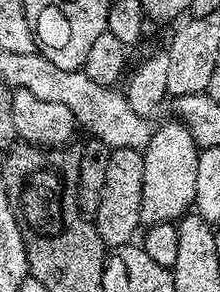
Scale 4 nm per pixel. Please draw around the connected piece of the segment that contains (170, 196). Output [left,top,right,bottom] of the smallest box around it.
[140,119,200,227]

